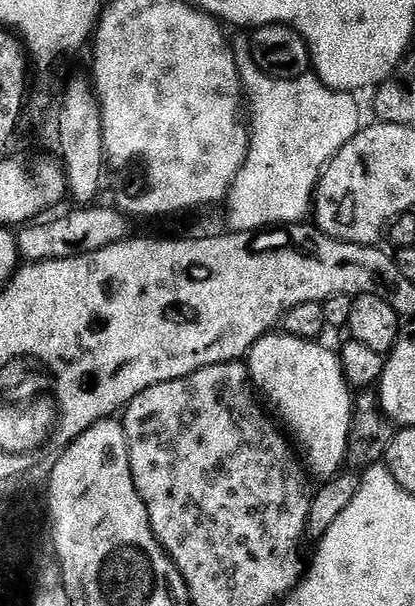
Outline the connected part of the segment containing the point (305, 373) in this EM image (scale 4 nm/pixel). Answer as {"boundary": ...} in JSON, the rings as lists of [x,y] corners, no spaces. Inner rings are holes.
{"boundary":[[[275,331],[252,347],[245,364],[256,390],[275,404],[274,412],[281,421],[283,416],[282,424],[293,437],[295,432],[294,440],[297,445],[299,440],[298,448],[310,476],[334,478],[346,460],[353,412],[353,393],[343,375],[340,358],[334,352],[331,354],[323,343],[302,341],[300,337],[289,337]]]}

